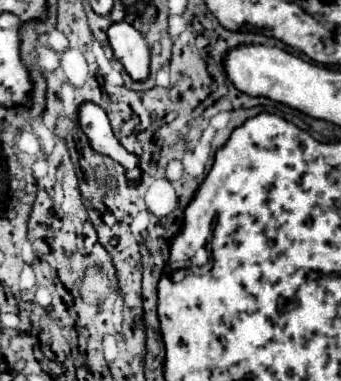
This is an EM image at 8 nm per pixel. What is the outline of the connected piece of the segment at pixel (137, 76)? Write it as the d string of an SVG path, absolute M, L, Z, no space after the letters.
M113 22L107 36L115 58L125 66L129 76L133 80L145 80L149 74L149 48L141 32L127 22Z

